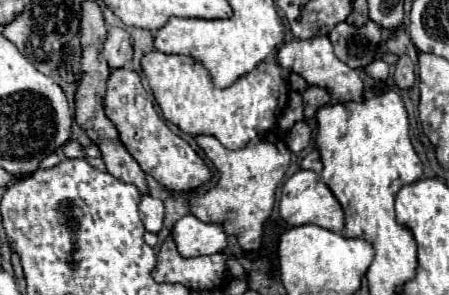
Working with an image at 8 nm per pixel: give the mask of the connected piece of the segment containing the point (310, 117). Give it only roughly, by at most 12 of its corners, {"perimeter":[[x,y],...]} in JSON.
{"perimeter":[[309,87],[303,93],[305,121],[315,127],[315,113],[331,103],[321,87]]}

